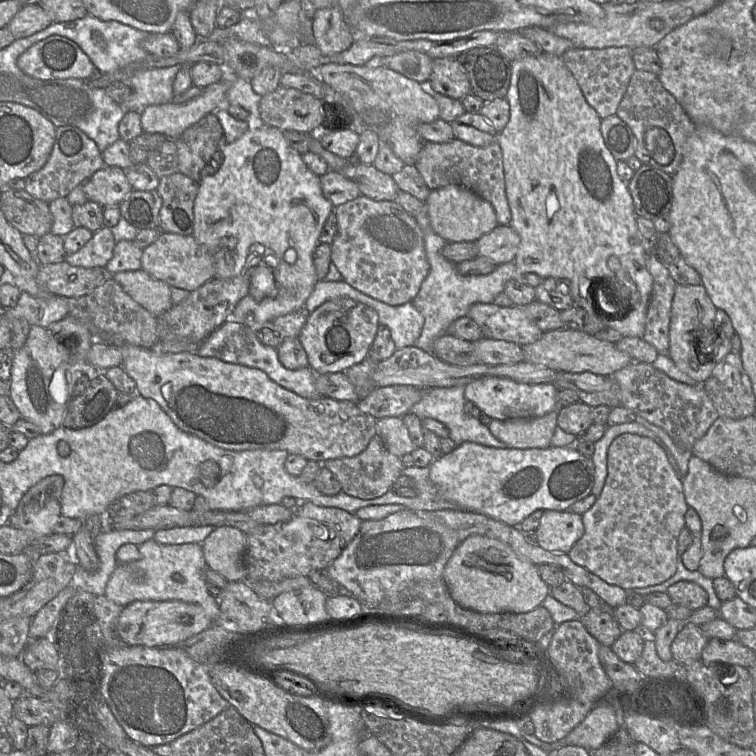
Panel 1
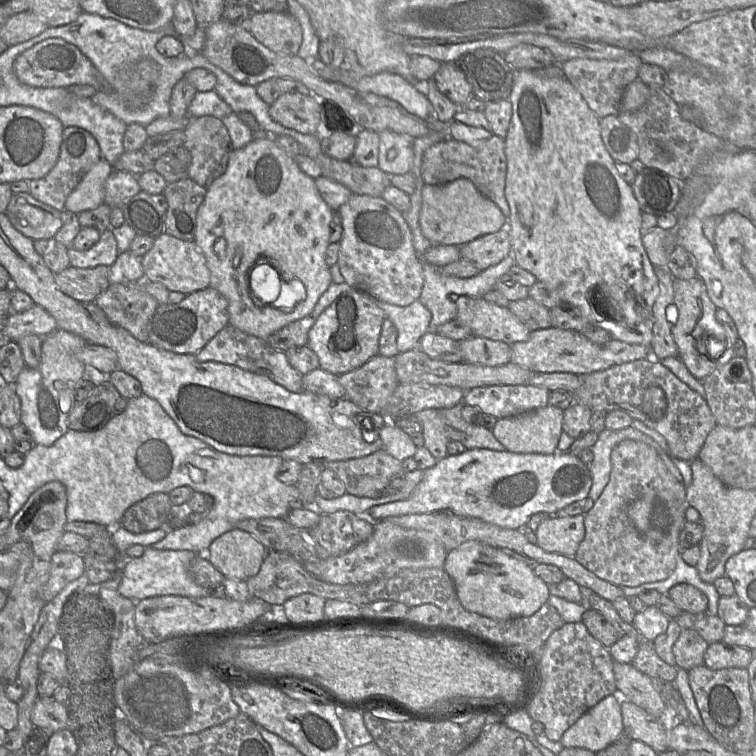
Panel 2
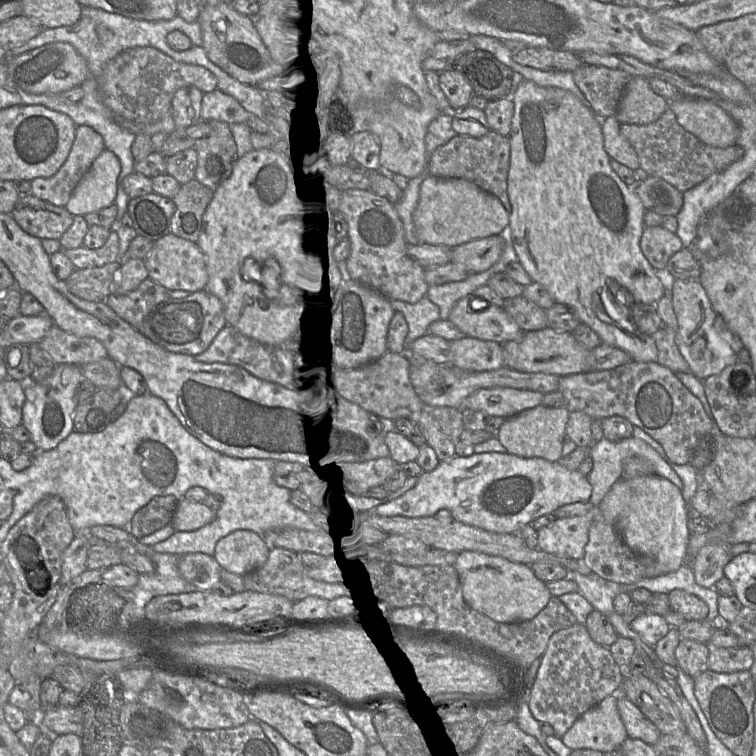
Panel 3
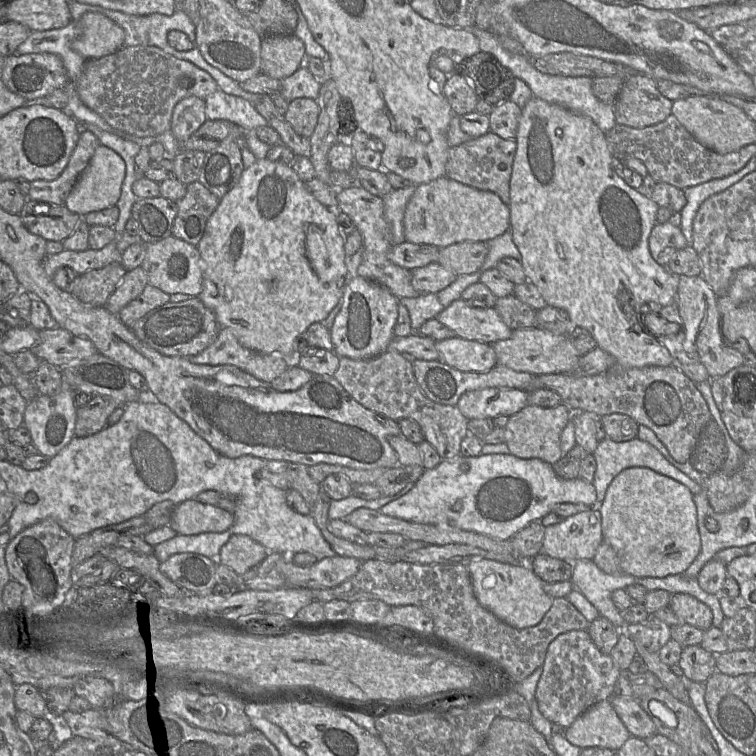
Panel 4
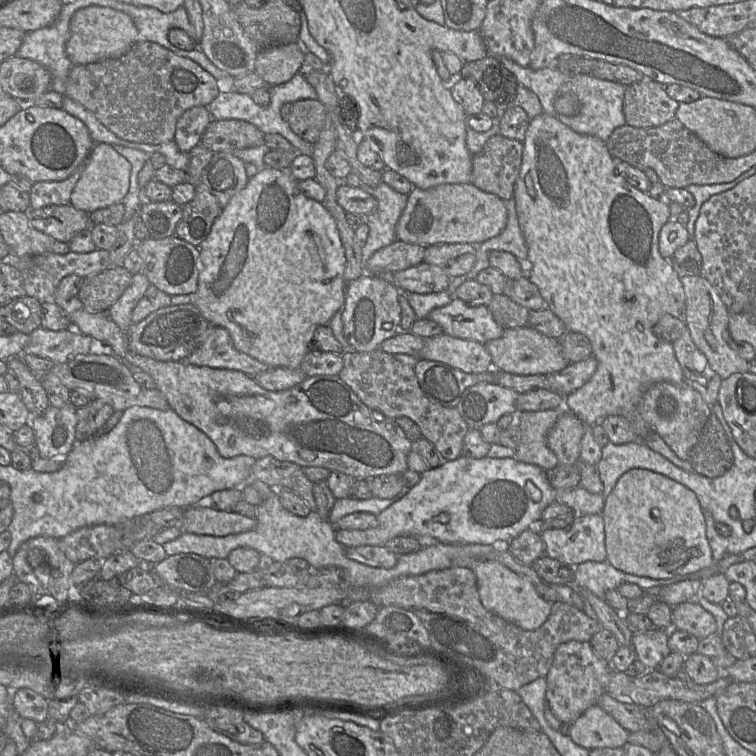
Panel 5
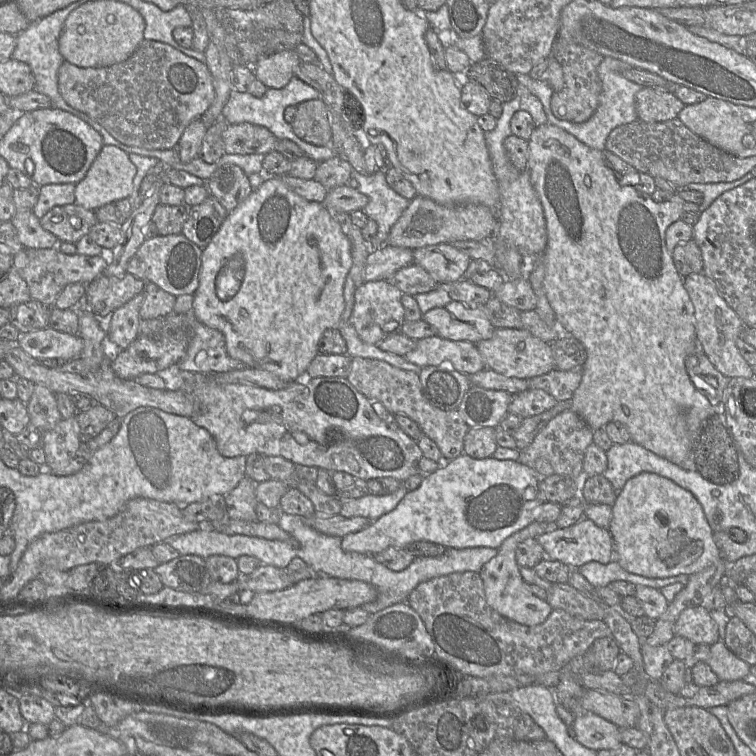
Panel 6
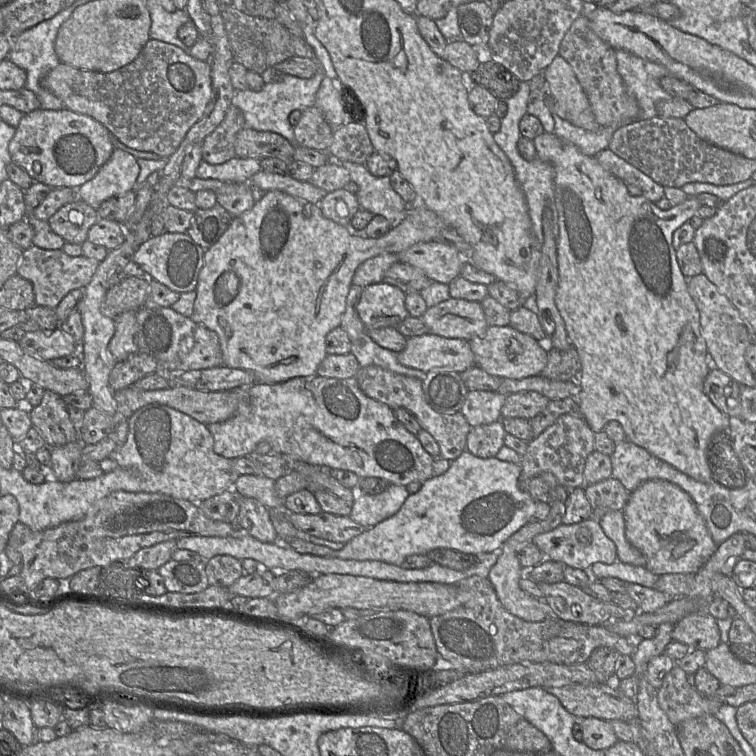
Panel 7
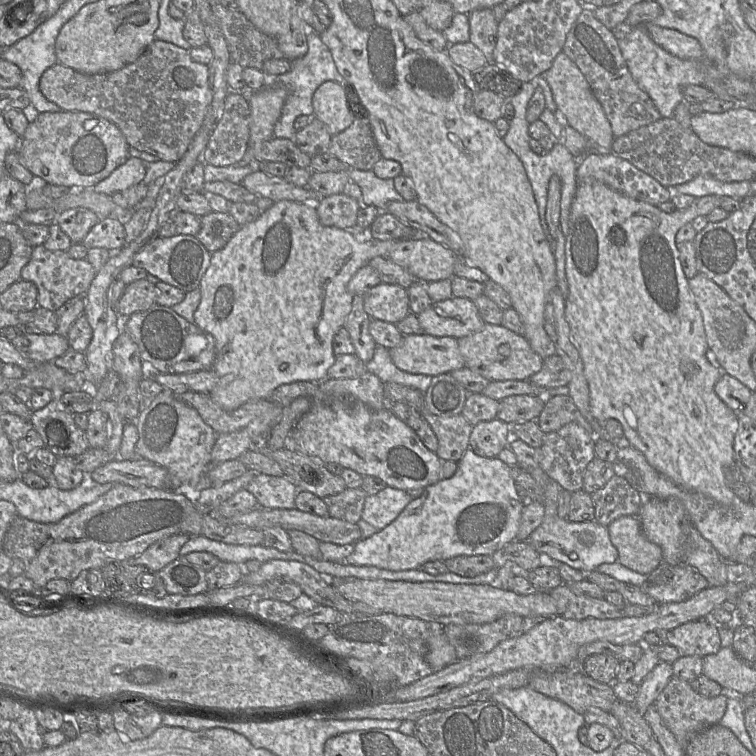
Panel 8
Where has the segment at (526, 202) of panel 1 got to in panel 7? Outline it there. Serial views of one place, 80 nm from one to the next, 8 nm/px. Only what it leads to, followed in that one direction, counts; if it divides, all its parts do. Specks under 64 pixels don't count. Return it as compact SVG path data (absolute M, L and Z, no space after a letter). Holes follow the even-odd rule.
M544 132L533 139L537 158L550 163L554 168L554 201L558 213L559 234L557 240L558 284L555 303L562 316L567 335L576 348L581 369L578 375L579 393L577 403L583 419L594 432L600 432L610 421L621 424L626 440L644 448L653 456L668 463L682 473L700 482L713 482L708 463L708 448L712 437L718 432L728 432L729 417L721 412L703 391L707 374L714 366L708 353L706 342L701 334L698 308L688 292L687 280L677 262L676 249L672 238L674 231L697 215L702 206L696 197L688 197L683 203L672 206L668 210L660 209L644 196L632 195L626 184L606 171L593 156L582 153L576 146L561 139L555 133Z

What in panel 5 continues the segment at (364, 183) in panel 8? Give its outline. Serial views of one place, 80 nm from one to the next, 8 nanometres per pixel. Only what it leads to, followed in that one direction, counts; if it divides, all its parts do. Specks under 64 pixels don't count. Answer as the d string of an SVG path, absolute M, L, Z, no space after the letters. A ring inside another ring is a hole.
M383 181L375 187L367 185L360 187L378 201L376 211L365 217L369 235L362 246L362 261L366 267L366 263L377 250L397 240L396 224L406 207L408 195L395 191Z

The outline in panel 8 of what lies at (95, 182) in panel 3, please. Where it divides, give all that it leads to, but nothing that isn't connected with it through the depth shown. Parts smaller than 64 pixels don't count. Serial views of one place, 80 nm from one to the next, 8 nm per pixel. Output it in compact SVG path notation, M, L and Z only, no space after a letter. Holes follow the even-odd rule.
M131 156L125 163L118 166L111 174L95 184L93 190L98 193L112 195L141 183L146 174L143 160Z

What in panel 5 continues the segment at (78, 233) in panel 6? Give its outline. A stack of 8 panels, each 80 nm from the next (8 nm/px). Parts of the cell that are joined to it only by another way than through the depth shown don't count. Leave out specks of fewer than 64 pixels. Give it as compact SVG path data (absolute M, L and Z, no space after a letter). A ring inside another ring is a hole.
M70 203L30 209L28 215L34 229L63 243L69 243L75 235L91 226L89 214Z

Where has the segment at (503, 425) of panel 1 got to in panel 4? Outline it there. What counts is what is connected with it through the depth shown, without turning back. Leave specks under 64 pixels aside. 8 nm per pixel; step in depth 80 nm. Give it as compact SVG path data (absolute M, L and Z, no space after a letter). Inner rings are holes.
M564 404L552 408L527 405L510 416L506 429L506 442L510 454L521 459L540 459L554 465L562 458L560 437L574 412Z

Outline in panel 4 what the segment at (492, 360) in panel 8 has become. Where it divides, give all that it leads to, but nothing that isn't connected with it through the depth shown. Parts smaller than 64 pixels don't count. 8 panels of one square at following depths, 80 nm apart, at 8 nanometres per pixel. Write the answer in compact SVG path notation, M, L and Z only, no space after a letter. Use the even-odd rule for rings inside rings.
M539 327L513 330L508 339L497 341L492 346L498 365L518 372L528 372L534 376L568 373L581 357L568 335L555 334Z

